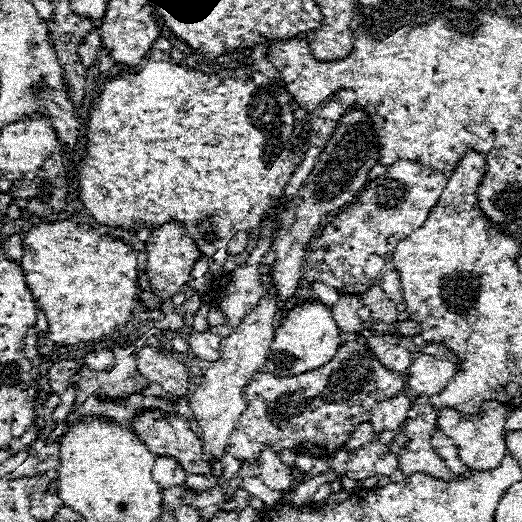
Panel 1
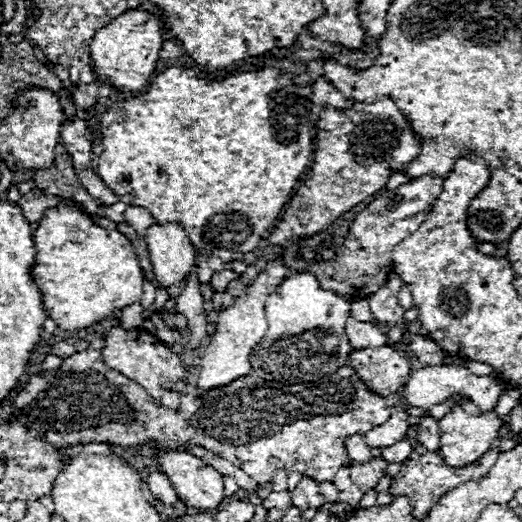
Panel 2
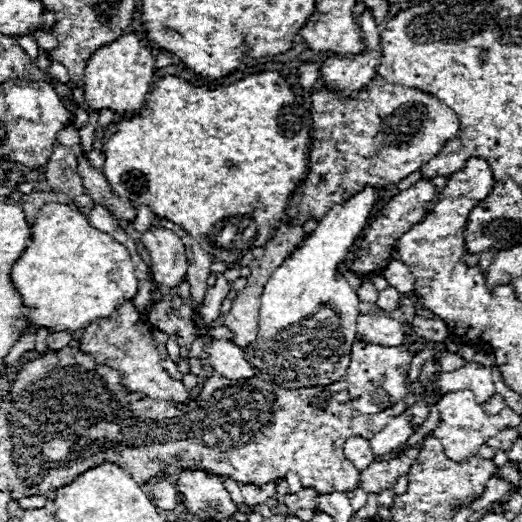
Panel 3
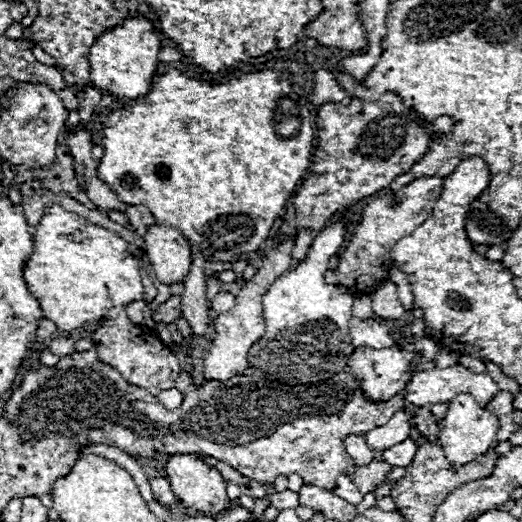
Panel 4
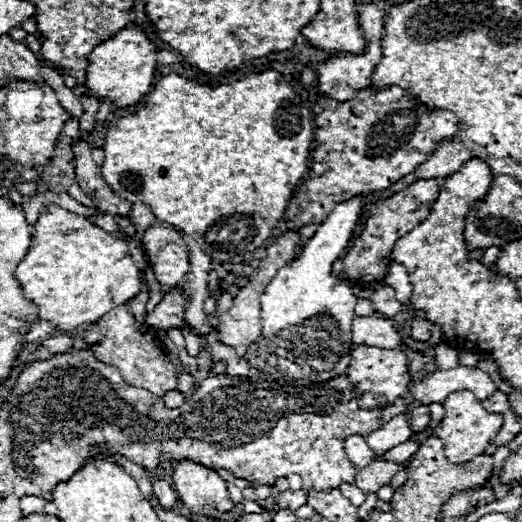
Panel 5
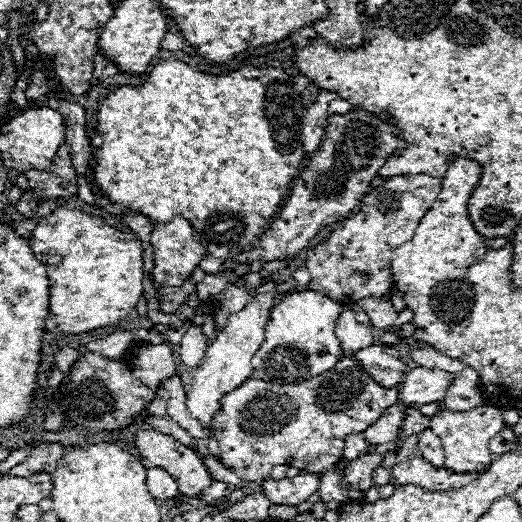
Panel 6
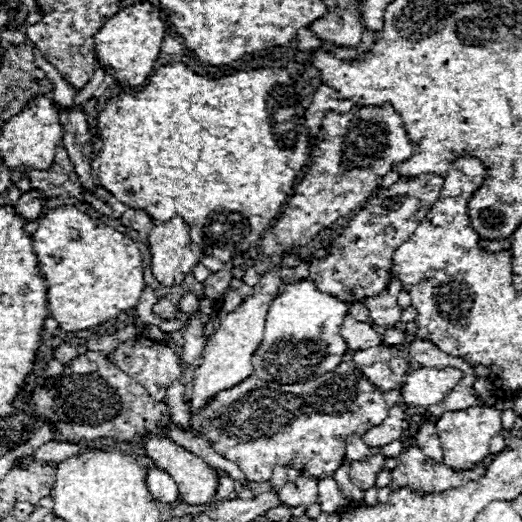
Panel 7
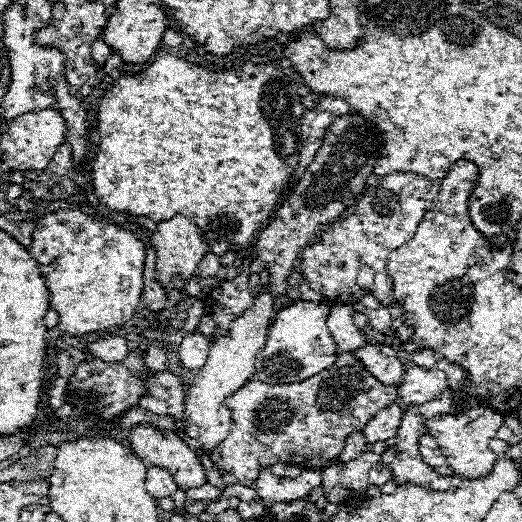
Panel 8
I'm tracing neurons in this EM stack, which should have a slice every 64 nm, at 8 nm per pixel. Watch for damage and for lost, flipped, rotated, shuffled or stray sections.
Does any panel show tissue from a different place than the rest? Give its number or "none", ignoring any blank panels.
none

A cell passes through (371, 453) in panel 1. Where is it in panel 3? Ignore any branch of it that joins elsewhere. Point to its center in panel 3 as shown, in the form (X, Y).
(380, 476)

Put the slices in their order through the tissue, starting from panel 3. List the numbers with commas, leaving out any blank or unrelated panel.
3, 5, 4, 2, 7, 6, 8, 1

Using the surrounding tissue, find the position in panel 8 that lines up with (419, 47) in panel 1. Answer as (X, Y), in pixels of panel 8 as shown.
(410, 56)

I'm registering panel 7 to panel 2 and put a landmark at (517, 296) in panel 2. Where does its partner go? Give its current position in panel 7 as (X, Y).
(517, 296)

